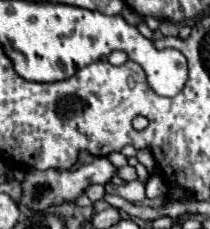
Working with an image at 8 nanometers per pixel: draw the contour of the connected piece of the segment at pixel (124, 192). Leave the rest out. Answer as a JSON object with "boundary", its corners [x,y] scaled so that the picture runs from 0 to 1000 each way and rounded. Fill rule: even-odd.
{"boundary":[[[638,786],[638,795],[610,795],[590,812],[543,812],[543,803],[505,803],[495,812],[505,838],[524,847],[562,847],[619,882],[667,882],[695,865],[695,795],[667,795],[667,786]]]}

